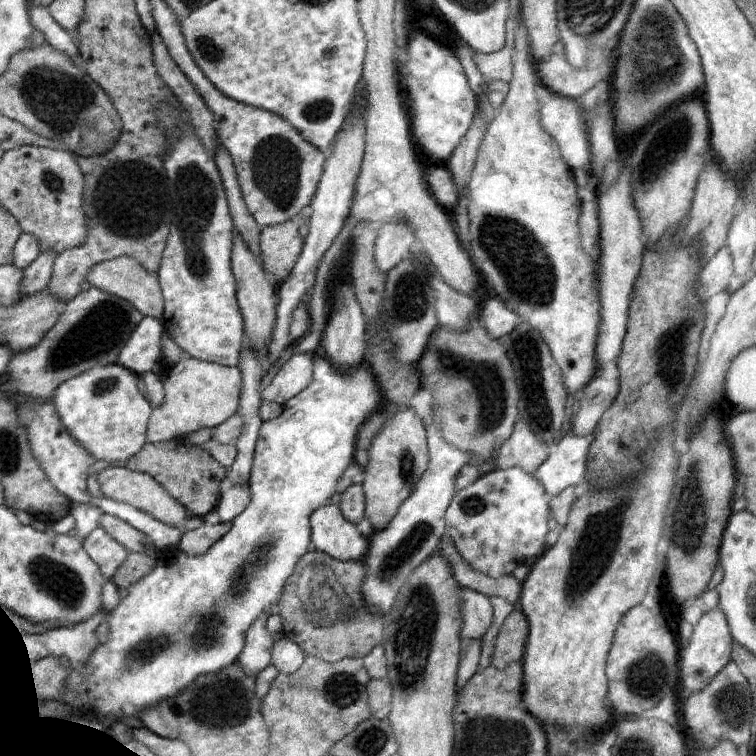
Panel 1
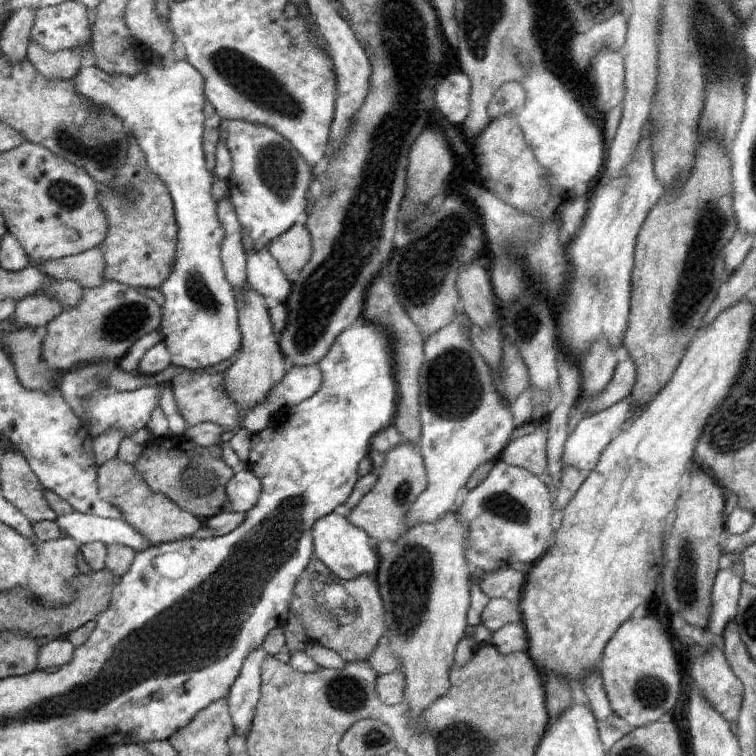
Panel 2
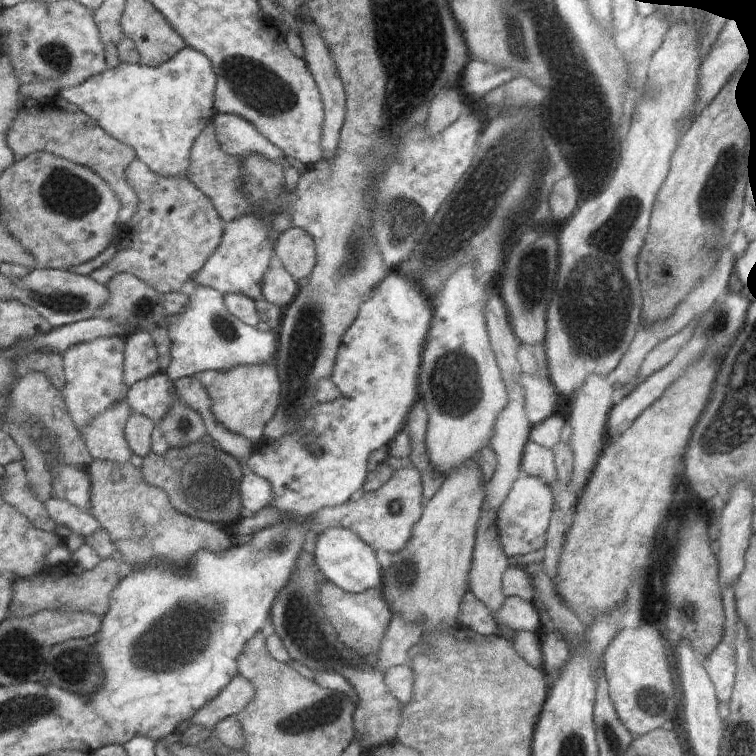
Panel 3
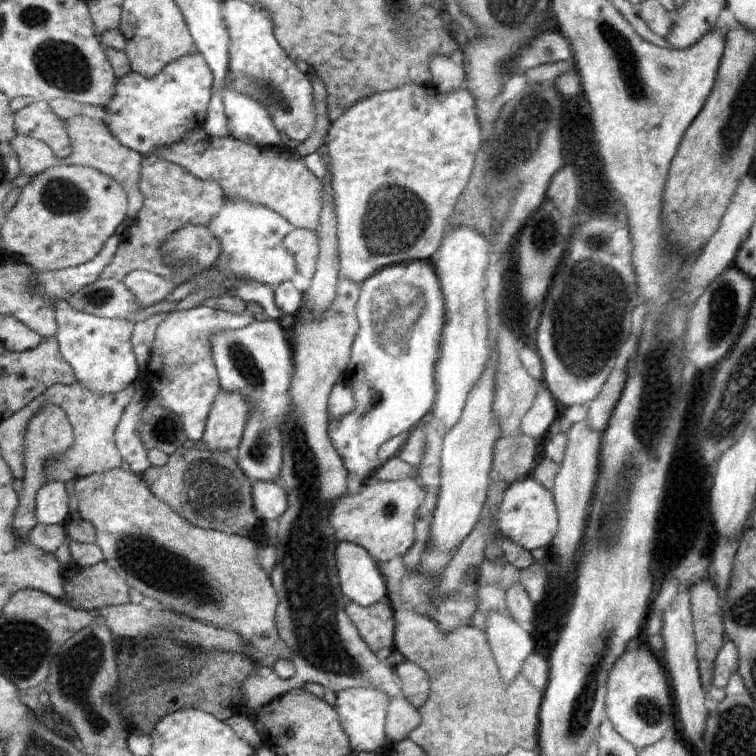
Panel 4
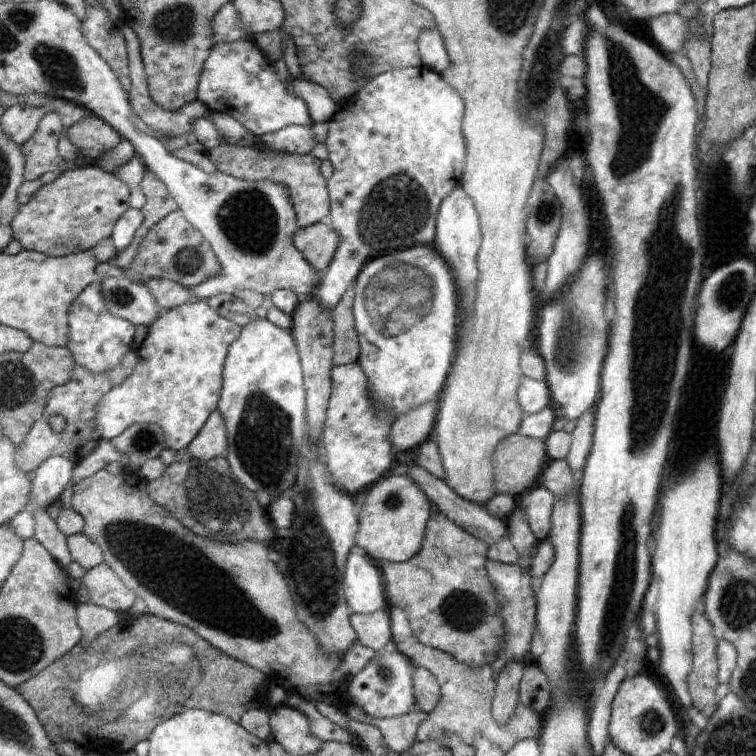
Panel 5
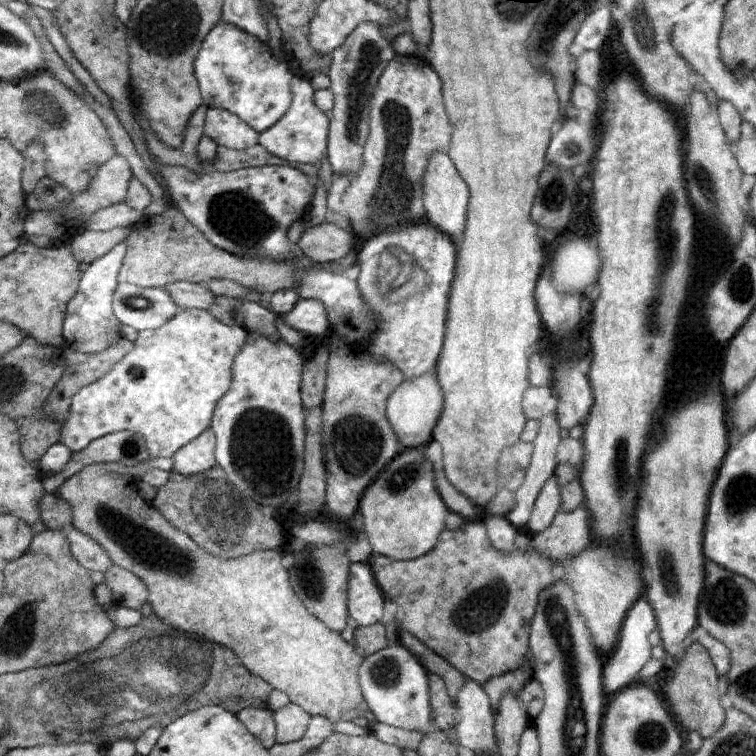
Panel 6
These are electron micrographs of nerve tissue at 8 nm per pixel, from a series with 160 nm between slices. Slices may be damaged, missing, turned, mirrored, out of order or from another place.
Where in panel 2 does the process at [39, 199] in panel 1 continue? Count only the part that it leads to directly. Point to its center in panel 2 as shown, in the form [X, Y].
[50, 206]

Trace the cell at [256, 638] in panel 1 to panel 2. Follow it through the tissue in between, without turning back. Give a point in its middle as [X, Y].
[243, 698]

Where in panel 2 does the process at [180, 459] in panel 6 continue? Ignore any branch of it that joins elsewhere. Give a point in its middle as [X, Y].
[259, 368]

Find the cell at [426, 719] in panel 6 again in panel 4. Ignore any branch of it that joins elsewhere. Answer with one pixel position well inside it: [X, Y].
[363, 711]

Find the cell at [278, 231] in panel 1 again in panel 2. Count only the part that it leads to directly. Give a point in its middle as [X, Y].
[292, 250]

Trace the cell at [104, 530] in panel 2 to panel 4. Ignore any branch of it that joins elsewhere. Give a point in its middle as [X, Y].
[51, 506]

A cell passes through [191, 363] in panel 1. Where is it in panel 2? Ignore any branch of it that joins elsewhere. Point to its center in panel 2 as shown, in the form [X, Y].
[201, 396]

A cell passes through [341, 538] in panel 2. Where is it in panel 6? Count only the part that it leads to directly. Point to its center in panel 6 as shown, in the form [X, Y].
[366, 603]

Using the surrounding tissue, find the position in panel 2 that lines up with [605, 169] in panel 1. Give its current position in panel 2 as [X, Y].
[605, 169]

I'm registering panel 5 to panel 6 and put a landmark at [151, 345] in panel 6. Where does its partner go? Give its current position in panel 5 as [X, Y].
[151, 345]

